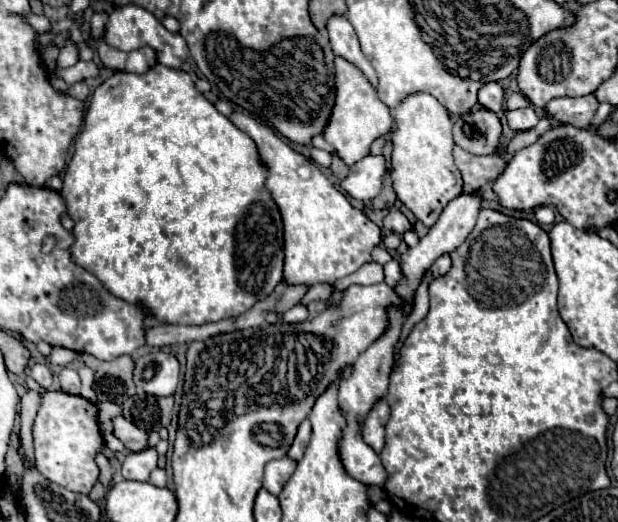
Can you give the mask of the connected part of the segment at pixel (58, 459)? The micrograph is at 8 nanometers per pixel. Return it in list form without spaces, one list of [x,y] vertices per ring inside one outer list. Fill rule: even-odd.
[[[26,377],[28,389],[36,390],[41,397],[39,411],[33,421],[33,451],[37,469],[53,483],[87,495],[99,479],[95,455],[103,451],[105,441],[99,429],[97,405],[81,395],[65,393],[63,389],[43,389],[32,377]]]

